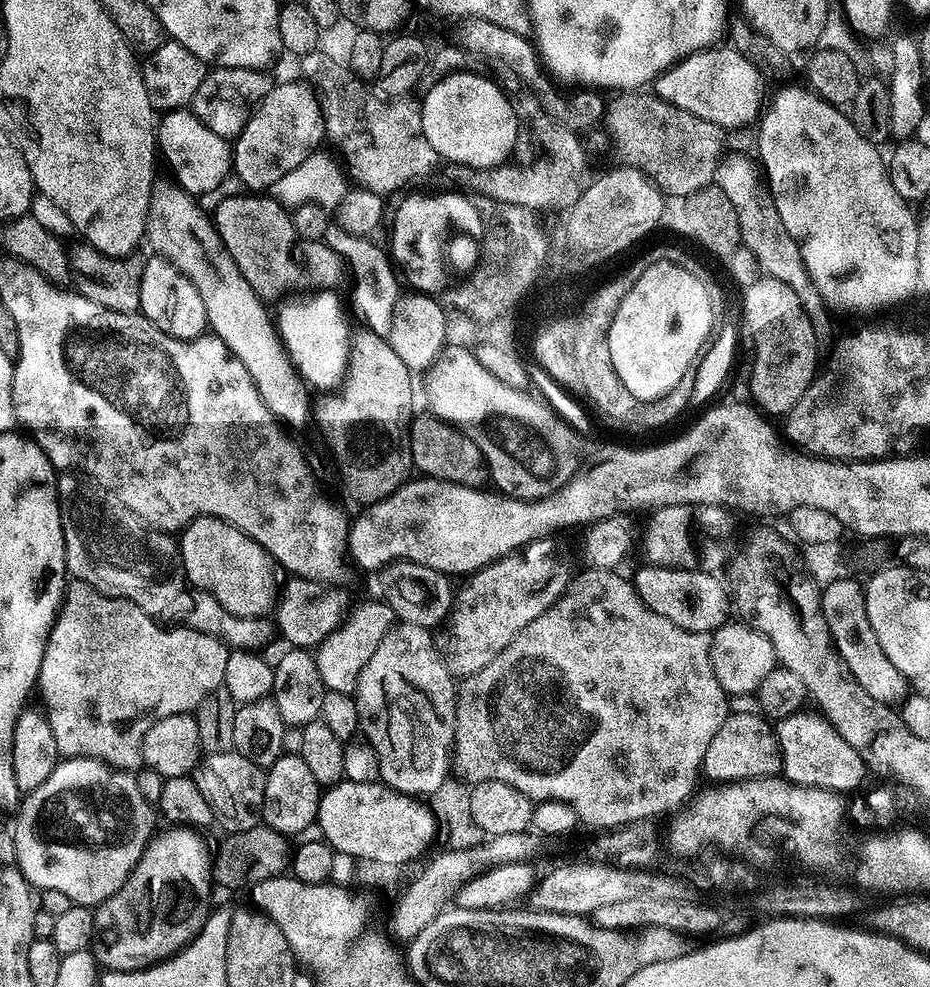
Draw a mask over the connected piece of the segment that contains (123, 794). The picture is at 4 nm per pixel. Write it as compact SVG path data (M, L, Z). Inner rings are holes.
M64 758L56 765L54 774L50 774L50 778L46 778L46 782L42 782L42 786L38 786L38 790L27 793L21 799L14 819L16 819L16 828L13 827L11 829L11 834L12 841L16 847L16 865L19 866L20 873L28 879L29 885L36 890L42 888L59 890L60 893L66 894L66 898L70 898L73 904L82 904L86 908L95 909L103 900L114 895L126 882L126 878L134 870L134 866L142 858L144 851L147 850L148 841L152 839L157 831L156 820L158 821L158 816L154 811L153 805L148 804L147 800L142 798L133 773L121 772L119 768L109 768L101 760Z

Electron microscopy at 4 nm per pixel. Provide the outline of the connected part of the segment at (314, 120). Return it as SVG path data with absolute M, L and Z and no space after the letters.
M300 80L273 83L264 101L254 109L240 135L235 137L232 149L235 179L240 179L248 187L245 189L256 194L270 190L278 178L302 166L302 162L306 162L310 153L317 151L325 140L324 109L315 87Z

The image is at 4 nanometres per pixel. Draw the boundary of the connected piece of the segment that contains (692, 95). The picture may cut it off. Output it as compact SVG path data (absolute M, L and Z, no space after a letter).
M713 46L690 54L654 81L655 95L678 106L678 110L694 114L694 118L706 118L706 122L714 122L714 126L725 130L744 128L759 121L766 104L764 87L765 81L758 70L730 46Z

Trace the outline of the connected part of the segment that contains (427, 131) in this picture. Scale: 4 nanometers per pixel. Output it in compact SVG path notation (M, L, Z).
M452 72L435 81L432 84L433 88L422 96L421 130L426 142L430 142L430 146L439 154L441 161L449 160L452 166L496 168L512 155L512 147L515 146L516 120L508 102L509 95L505 91L502 92L494 81L487 80L485 76L477 72Z

